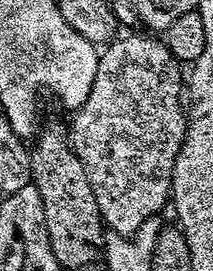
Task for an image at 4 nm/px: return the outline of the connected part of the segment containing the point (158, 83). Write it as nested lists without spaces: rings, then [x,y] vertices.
[[[143,34],[116,37],[100,53],[93,88],[89,88],[85,104],[74,111],[75,119],[69,122],[71,147],[85,168],[85,176],[89,176],[106,229],[125,235],[135,234],[145,220],[164,213],[163,205],[168,205],[171,197],[173,168],[187,135],[189,117],[185,109],[185,74],[179,71],[180,62],[158,37]]]

